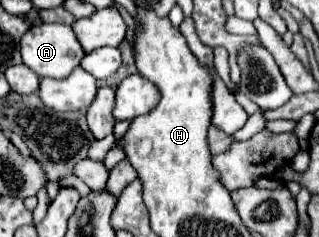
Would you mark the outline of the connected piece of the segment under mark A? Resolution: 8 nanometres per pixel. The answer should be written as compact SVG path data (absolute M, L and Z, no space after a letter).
M40 24L28 30L22 38L22 60L38 76L68 78L68 74L80 64L82 58L84 58L84 50L76 40L72 28L66 24Z

